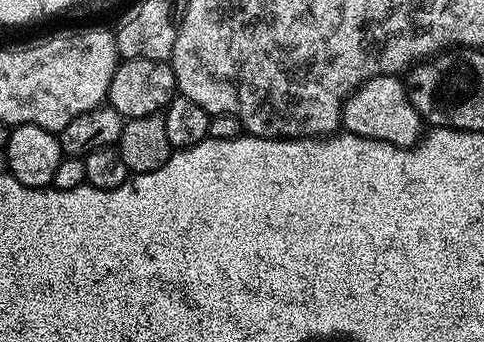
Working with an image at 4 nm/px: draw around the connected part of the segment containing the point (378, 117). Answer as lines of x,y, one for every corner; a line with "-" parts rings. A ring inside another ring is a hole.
380,75
356,89
343,104
342,128
358,137
389,143
402,149
412,149
418,145
425,133
425,122
411,102
408,86
399,81
402,80
395,75

